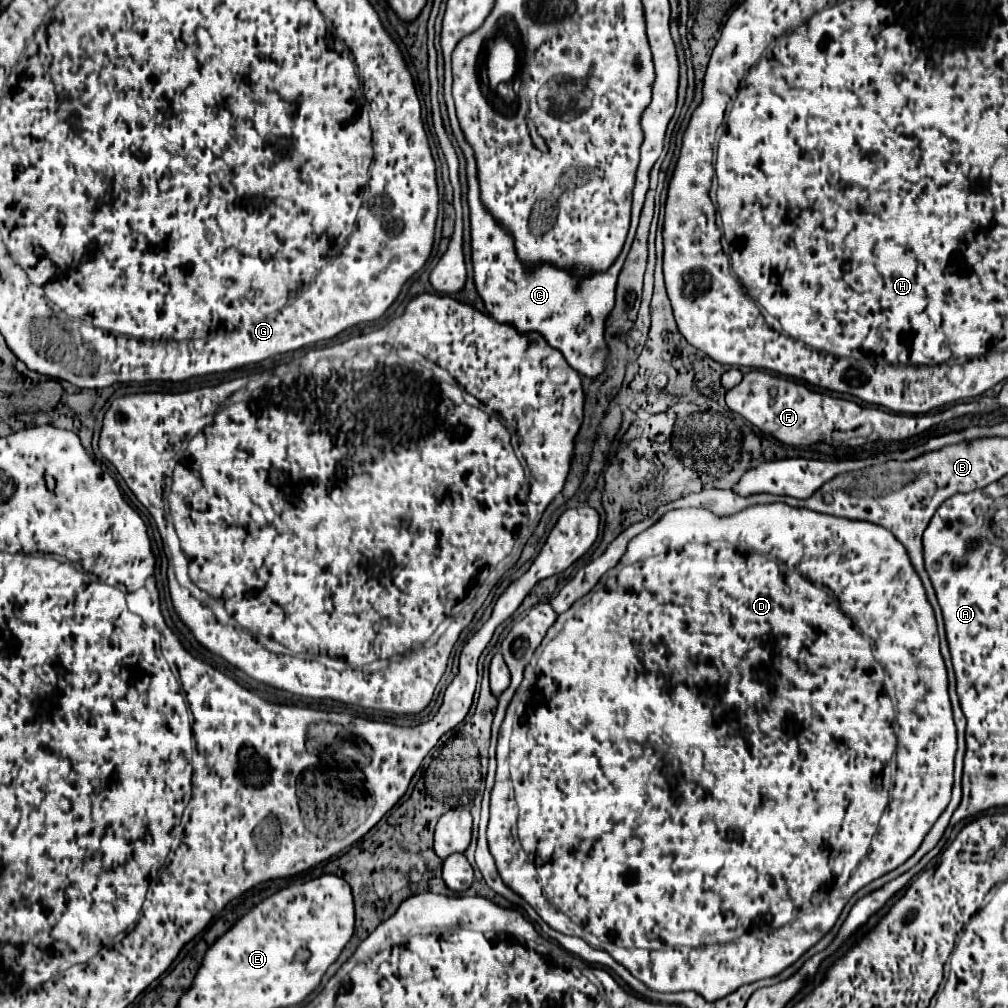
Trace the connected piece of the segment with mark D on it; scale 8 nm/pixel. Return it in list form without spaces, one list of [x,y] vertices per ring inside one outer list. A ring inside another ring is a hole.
[[[771,503],[771,505],[755,505],[755,506],[751,506],[751,507],[748,507],[748,508],[747,508],[747,509],[745,509],[745,510],[743,510],[743,511],[741,511],[741,512],[739,512],[739,513],[737,513],[737,514],[735,514],[735,515],[733,515],[733,517],[721,517],[721,519],[719,519],[719,517],[713,517],[713,513],[711,513],[711,511],[707,511],[707,509],[675,509],[675,511],[669,511],[669,513],[665,513],[665,515],[663,515],[663,517],[661,517],[661,519],[659,519],[659,521],[657,521],[657,523],[655,523],[655,525],[653,525],[653,527],[649,527],[649,529],[645,529],[645,531],[643,531],[643,533],[639,533],[639,535],[637,535],[637,537],[635,537],[635,539],[631,539],[631,543],[629,543],[629,549],[627,549],[627,553],[625,553],[625,555],[623,555],[623,559],[621,559],[621,561],[619,561],[619,565],[615,565],[615,567],[613,567],[613,569],[611,569],[611,570],[609,570],[609,571],[607,571],[607,573],[606,573],[606,574],[604,574],[604,575],[603,575],[603,577],[601,577],[601,579],[599,579],[599,582],[598,582],[598,583],[597,583],[597,585],[595,585],[595,587],[594,587],[594,588],[593,588],[593,589],[592,589],[592,590],[591,590],[591,591],[590,591],[590,592],[589,592],[589,593],[587,593],[587,595],[585,595],[585,596],[583,596],[583,597],[582,597],[582,598],[581,598],[581,599],[579,599],[579,600],[577,600],[577,601],[576,601],[576,602],[575,602],[575,603],[574,603],[574,604],[573,604],[573,607],[571,607],[571,609],[569,609],[569,611],[567,611],[567,613],[562,613],[562,614],[560,614],[560,615],[558,615],[558,617],[557,617],[557,621],[555,621],[555,623],[554,623],[554,624],[553,624],[553,625],[552,625],[552,626],[551,626],[551,627],[550,627],[550,629],[549,629],[549,630],[548,630],[548,631],[547,631],[547,635],[546,635],[546,636],[545,636],[545,637],[544,637],[544,639],[543,639],[543,641],[542,641],[542,643],[541,643],[541,645],[540,645],[540,646],[539,646],[539,647],[538,647],[538,648],[537,648],[537,649],[536,649],[536,651],[535,651],[535,653],[534,653],[534,655],[533,655],[533,658],[532,658],[532,660],[531,660],[531,665],[529,665],[529,667],[527,667],[527,669],[525,669],[525,673],[527,673],[527,677],[529,677],[529,673],[531,673],[531,671],[529,671],[529,669],[532,669],[532,670],[535,670],[535,669],[536,669],[536,665],[537,665],[537,669],[539,669],[539,677],[537,677],[537,685],[535,685],[535,689],[533,689],[533,695],[531,695],[531,699],[529,699],[529,701],[527,701],[527,705],[525,705],[525,713],[523,713],[523,715],[521,715],[521,717],[519,717],[519,721],[517,721],[517,723],[515,723],[515,727],[513,727],[513,735],[511,735],[511,725],[501,725],[501,731],[499,731],[499,743],[497,743],[497,777],[495,777],[495,787],[493,787],[493,791],[491,791],[491,817],[489,817],[489,827],[487,827],[487,841],[489,841],[489,849],[491,849],[491,855],[493,855],[493,857],[495,857],[495,863],[497,863],[497,871],[499,871],[499,875],[501,875],[501,879],[503,879],[503,883],[505,883],[505,885],[507,885],[507,887],[509,887],[509,889],[511,889],[511,891],[515,891],[515,893],[519,893],[519,897],[521,897],[521,899],[525,899],[525,901],[527,901],[527,903],[529,903],[529,905],[531,905],[531,907],[533,907],[533,909],[535,909],[535,911],[537,911],[537,915],[539,915],[539,917],[541,917],[541,919],[543,919],[543,921],[545,921],[545,923],[547,923],[547,925],[549,925],[549,927],[551,927],[551,929],[555,929],[555,931],[559,931],[559,929],[563,929],[563,935],[577,935],[577,937],[581,937],[581,939],[585,939],[585,941],[591,941],[591,947],[595,947],[595,949],[601,949],[601,951],[607,951],[607,953],[609,953],[609,955],[611,955],[611,957],[613,957],[613,959],[615,959],[615,961],[617,961],[617,963],[621,963],[621,965],[623,965],[623,967],[625,967],[625,969],[629,969],[629,973],[631,973],[631,975],[633,975],[633,977],[635,977],[635,979],[639,979],[639,981],[641,981],[641,983],[645,983],[645,985],[647,985],[647,987],[649,987],[649,989],[653,989],[653,991],[663,991],[663,993],[675,993],[675,991],[691,991],[691,989],[693,989],[693,991],[695,991],[695,993],[699,993],[699,995],[703,995],[703,997],[705,997],[705,999],[707,999],[707,1001],[717,1001],[717,999],[721,999],[721,997],[725,997],[725,995],[729,995],[729,993],[731,993],[731,991],[735,991],[735,989],[739,989],[739,987],[741,987],[741,985],[745,985],[745,983],[753,983],[753,981],[759,981],[759,979],[765,979],[765,977],[775,977],[775,975],[777,975],[777,973],[781,973],[781,971],[783,971],[783,969],[785,969],[785,967],[789,967],[789,965],[791,965],[791,963],[795,963],[795,961],[797,961],[797,959],[799,959],[799,957],[801,957],[801,955],[803,955],[803,953],[805,953],[805,951],[807,951],[807,949],[809,949],[809,947],[811,947],[811,945],[815,945],[815,943],[817,943],[817,941],[819,941],[819,939],[821,939],[821,937],[823,937],[823,935],[825,935],[825,933],[827,933],[827,931],[829,931],[829,929],[831,929],[831,927],[833,927],[833,925],[835,925],[835,921],[837,921],[837,917],[839,917],[839,915],[841,915],[841,911],[843,911],[843,907],[845,907],[845,903],[847,903],[847,901],[849,901],[849,897],[851,897],[851,895],[853,895],[853,893],[855,893],[855,891],[859,891],[859,889],[861,889],[861,887],[865,887],[865,885],[867,885],[867,883],[871,883],[871,881],[873,881],[873,879],[879,879],[879,877],[881,877],[881,875],[885,875],[885,873],[889,873],[889,871],[893,871],[893,869],[895,869],[895,867],[899,867],[899,865],[903,865],[903,863],[905,863],[905,861],[907,861],[907,859],[909,859],[909,857],[911,857],[911,855],[913,855],[913,853],[915,853],[915,851],[917,851],[917,849],[919,849],[919,845],[921,845],[921,841],[923,841],[923,837],[925,837],[925,835],[927,835],[927,833],[929,833],[929,829],[931,829],[931,827],[933,827],[933,823],[935,823],[935,821],[937,821],[937,817],[939,817],[939,815],[941,815],[941,813],[943,813],[943,809],[945,809],[945,807],[947,807],[947,803],[949,803],[949,799],[951,799],[951,787],[953,787],[953,757],[955,757],[955,751],[957,751],[957,737],[955,737],[955,723],[953,723],[953,713],[951,713],[951,703],[950,703],[950,698],[949,698],[949,693],[948,693],[948,678],[947,678],[947,670],[946,670],[946,666],[945,666],[945,663],[943,663],[943,657],[941,657],[941,653],[940,653],[940,645],[939,645],[939,643],[940,643],[940,642],[939,642],[939,635],[937,635],[937,622],[936,622],[936,618],[935,618],[935,615],[933,615],[933,609],[931,609],[931,605],[929,605],[929,601],[927,601],[927,597],[925,597],[925,589],[923,589],[923,585],[921,585],[921,579],[919,579],[919,577],[917,577],[917,573],[915,573],[915,569],[913,569],[913,565],[911,565],[911,561],[909,561],[909,557],[907,557],[907,551],[905,551],[905,547],[903,547],[903,545],[901,545],[901,543],[899,543],[899,541],[897,541],[897,539],[895,539],[895,537],[893,537],[893,535],[891,535],[891,533],[889,533],[889,531],[887,531],[887,529],[883,529],[883,527],[879,527],[879,525],[875,525],[875,523],[867,523],[867,521],[849,521],[849,519],[839,519],[839,517],[833,517],[833,515],[823,515],[823,513],[815,513],[815,511],[809,511],[809,509],[797,509],[797,507],[789,507],[789,505],[785,505],[785,503]],[[899,713],[901,713],[901,735],[897,735],[897,729],[899,729],[899,727],[897,727],[897,715],[899,715]],[[509,735],[511,735],[511,779],[509,779]],[[893,755],[895,755],[895,763],[897,763],[897,767],[895,767],[895,777],[893,777],[893,775],[891,775],[891,759],[893,759]]]

